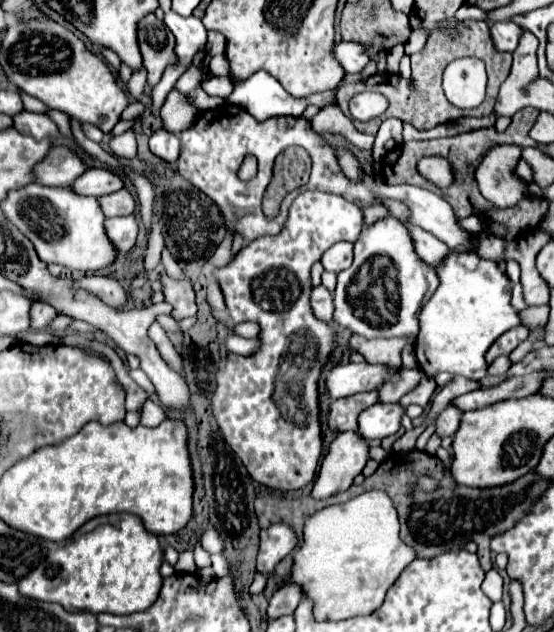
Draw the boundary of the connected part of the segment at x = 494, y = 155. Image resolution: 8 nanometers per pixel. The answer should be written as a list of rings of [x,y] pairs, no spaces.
[[[516,145],[492,147],[476,169],[481,194],[496,207],[512,207],[528,195],[528,183],[516,173],[520,151]]]

